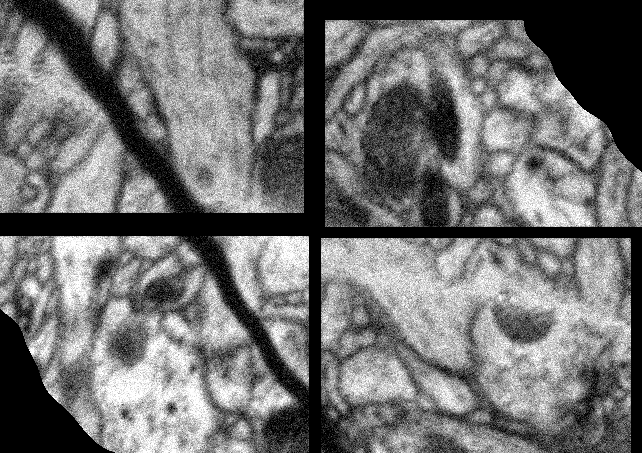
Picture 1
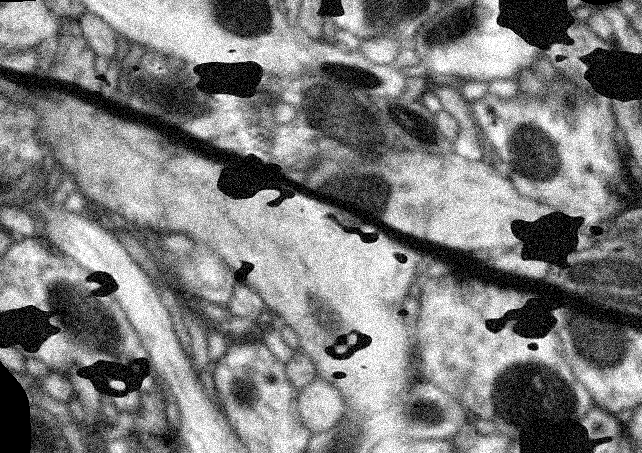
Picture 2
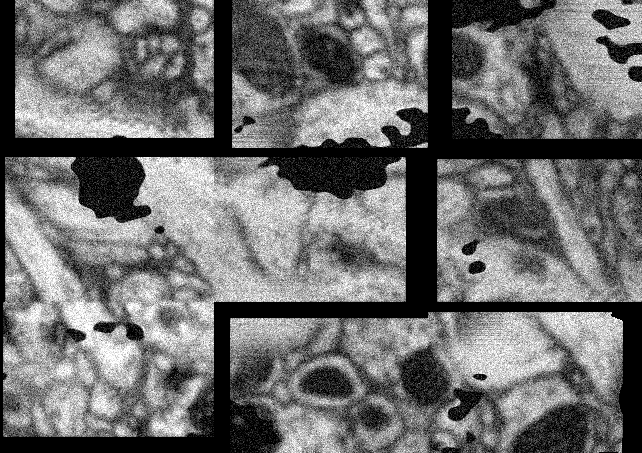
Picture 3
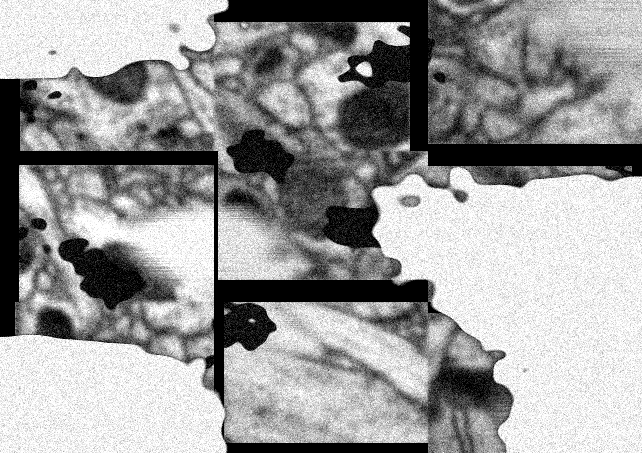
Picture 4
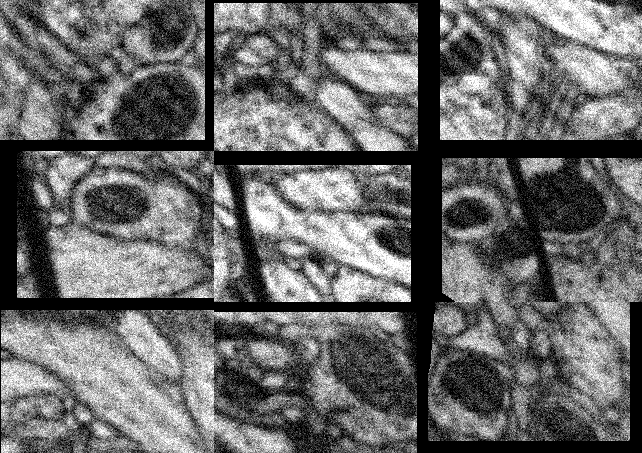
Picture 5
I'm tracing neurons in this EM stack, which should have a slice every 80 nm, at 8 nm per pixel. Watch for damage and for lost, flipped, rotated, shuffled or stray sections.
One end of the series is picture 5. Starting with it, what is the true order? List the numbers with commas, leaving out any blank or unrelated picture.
5, 3, 2, 1, 4

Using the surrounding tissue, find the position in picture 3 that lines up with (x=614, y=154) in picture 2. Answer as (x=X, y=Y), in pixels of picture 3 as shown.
(x=538, y=49)

